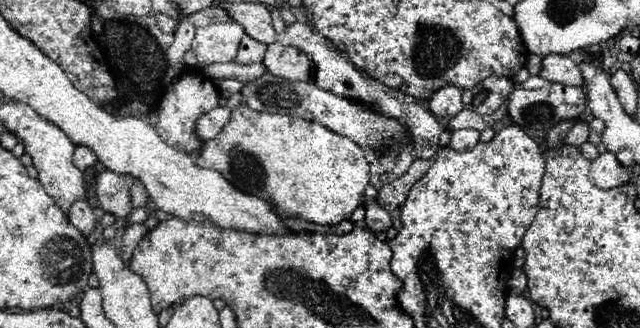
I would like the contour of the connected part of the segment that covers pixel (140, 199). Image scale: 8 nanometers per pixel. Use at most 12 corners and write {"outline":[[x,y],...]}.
{"outline":[[133,180],[133,206],[145,206],[147,194],[141,180]]}

